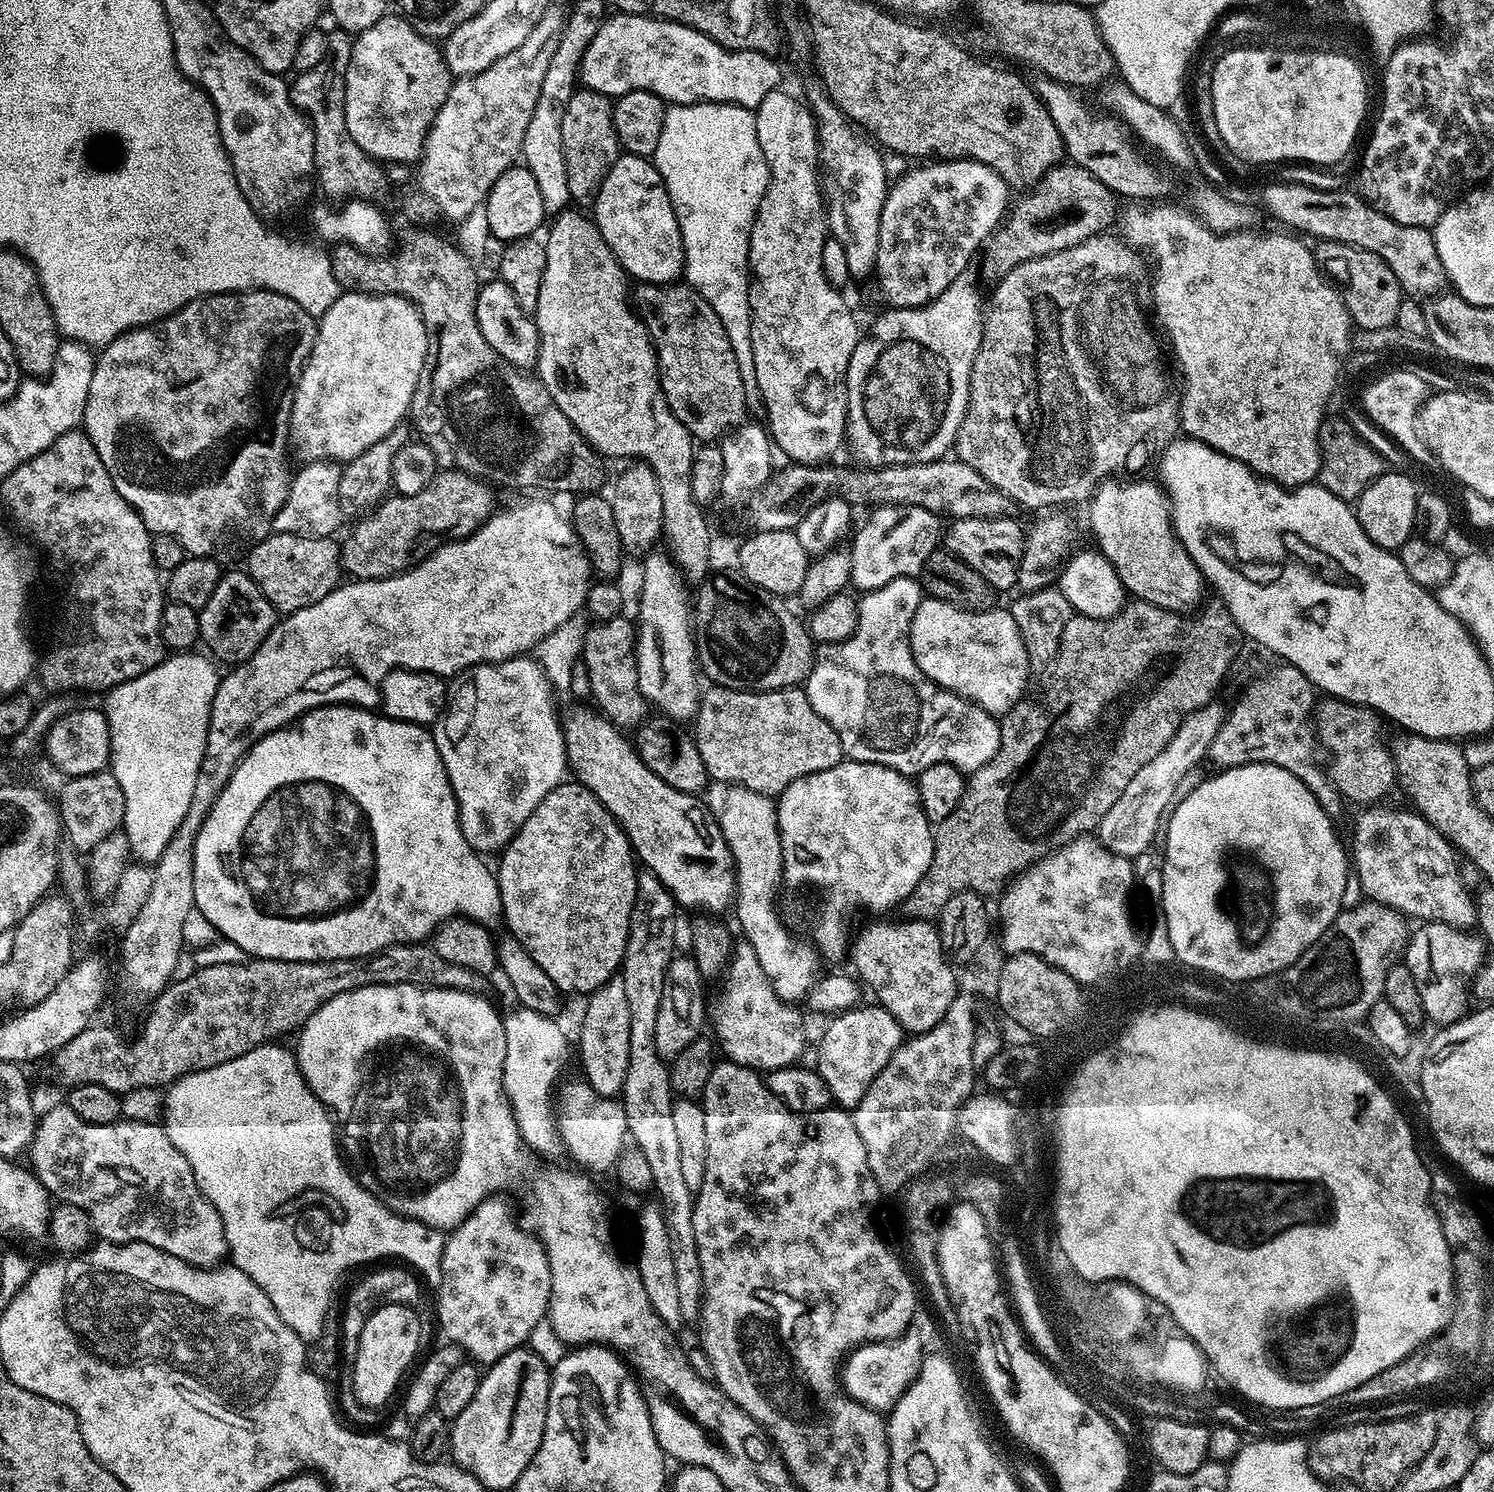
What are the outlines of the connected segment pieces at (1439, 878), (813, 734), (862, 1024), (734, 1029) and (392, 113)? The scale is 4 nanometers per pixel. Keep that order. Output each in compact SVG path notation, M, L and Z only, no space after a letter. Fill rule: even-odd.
M1368 806L1356 820L1356 837L1350 844L1354 873L1361 880L1363 895L1367 899L1395 908L1405 917L1417 916L1417 921L1449 924L1455 928L1471 929L1476 922L1476 901L1473 893L1460 881L1460 865L1451 843L1429 820L1416 810L1399 812L1396 808Z
M800 686L779 688L776 692L739 692L733 688L705 687L700 697L700 708L694 717L695 724L694 739L709 777L713 781L721 780L724 786L745 788L763 796L779 797L790 782L830 770L830 766L845 759L838 734L830 722L810 706L808 692Z
M859 1006L839 1015L833 1015L824 1033L820 1036L820 1045L816 1048L815 1071L826 1082L833 1101L845 1110L855 1110L858 1102L866 1094L870 1082L900 1048L906 1033L900 1023L879 1006Z
M746 942L735 945L732 962L726 973L724 994L720 998L720 1009L716 1012L716 1036L720 1039L723 1055L736 1064L763 1070L791 1068L808 1044L808 1032L800 1017L799 1007L778 998L758 954Z
M386 14L378 22L374 22L374 26L370 26L366 30L362 30L353 39L352 53L350 54L350 66L346 70L344 77L346 78L346 94L344 95L344 109L346 110L346 130L350 130L350 138L354 138L354 142L358 142L358 146L362 146L362 150L368 156L381 162L389 162L400 164L403 160L412 160L411 162L419 161L420 152L424 149L424 140L428 137L428 128L434 122L434 118L438 114L438 110L442 106L442 102L446 102L446 98L450 94L454 77L451 70L446 66L444 61L443 51L439 47L436 48L431 39L422 34L418 34L418 30L414 30L414 26L403 15Z

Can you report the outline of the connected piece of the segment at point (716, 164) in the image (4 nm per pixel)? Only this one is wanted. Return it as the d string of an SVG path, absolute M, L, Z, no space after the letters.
M737 104L671 105L664 114L658 150L654 150L650 159L666 186L666 194L670 194L670 206L674 206L682 234L683 279L688 287L710 302L714 314L718 314L718 322L722 322L722 330L726 330L726 338L730 338L730 350L734 350L734 358L738 358L738 374L742 374L747 415L752 418L763 417L764 399L758 390L758 374L754 374L754 346L750 338L752 311L748 301L748 239L756 211L768 189L768 167L762 146L758 146L756 113L751 108Z

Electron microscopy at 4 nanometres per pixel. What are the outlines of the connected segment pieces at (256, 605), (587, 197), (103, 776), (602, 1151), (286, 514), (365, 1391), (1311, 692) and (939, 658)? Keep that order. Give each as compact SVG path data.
M244 570L225 571L218 586L214 586L214 594L210 594L210 602L206 602L206 606L202 606L198 611L200 640L221 665L228 664L224 666L235 666L249 660L254 650L262 646L266 634L270 634L272 627L278 622L276 608L264 597L260 587Z
M578 90L570 98L570 106L566 106L566 115L562 117L562 150L566 154L566 182L575 203L591 205L595 201L596 191L602 186L606 174L610 174L617 156L621 155L622 149L612 125L612 105L613 101L609 97Z
M110 770L86 774L85 776L73 776L63 781L65 784L60 788L60 800L58 796L58 807L60 810L60 826L63 835L73 844L72 848L77 853L88 854L106 834L112 834L121 829L124 823L124 795L122 786L118 786L118 778Z
M580 1082L572 1088L572 1094L566 1098L566 1122L560 1127L560 1134L564 1144L568 1147L569 1157L575 1159L585 1171L606 1172L608 1173L619 1163L620 1157L626 1150L624 1140L628 1138L628 1123L625 1118L623 1105L613 1097L601 1097L591 1089L586 1082Z
M309 460L300 469L295 470L288 485L286 502L274 514L272 532L294 534L295 536L335 537L340 528L342 513L338 502L338 482L341 465L328 460Z
M406 1305L382 1306L368 1316L362 1326L356 1356L350 1361L354 1394L365 1408L383 1409L383 1404L396 1392L404 1371L412 1364L420 1348L420 1316L415 1307Z
M1283 662L1277 663L1277 668L1272 668L1269 672L1264 672L1261 676L1256 676L1240 692L1240 697L1233 702L1232 708L1227 709L1224 721L1222 722L1218 734L1214 734L1214 740L1208 747L1207 759L1213 760L1217 769L1237 768L1243 764L1273 764L1282 766L1282 770L1290 770L1303 784L1314 794L1314 798L1322 806L1322 810L1334 822L1339 821L1339 816L1343 814L1345 801L1342 799L1340 791L1336 789L1330 779L1330 772L1327 767L1320 765L1320 760L1316 757L1318 752L1318 737L1316 735L1316 725L1314 723L1314 713L1318 703L1317 689L1312 683L1292 664Z
M925 597L911 620L911 653L928 680L965 697L995 716L1003 716L1025 695L1032 665L1009 609L962 611L947 600Z

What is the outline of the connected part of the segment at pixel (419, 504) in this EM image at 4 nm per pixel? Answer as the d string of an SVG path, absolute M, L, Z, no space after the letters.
M445 469L439 471L435 478L433 478L426 486L426 489L419 491L416 495L404 495L399 494L391 495L387 497L384 501L381 501L379 506L376 509L373 509L372 512L367 513L363 518L357 519L355 521L356 529L349 534L345 540L342 540L340 544L340 567L345 573L349 572L349 577L358 579L358 580L384 580L386 577L396 576L400 572L407 571L413 565L419 564L422 560L425 559L431 552L435 552L441 544L445 543L445 540L449 539L464 539L469 536L470 533L474 533L480 526L490 517L492 514L495 505L494 498L492 496L493 489L483 481L479 481L477 478L467 475L465 472L454 471L452 469Z

